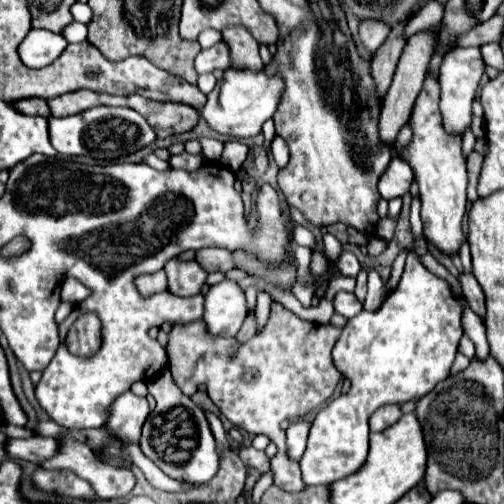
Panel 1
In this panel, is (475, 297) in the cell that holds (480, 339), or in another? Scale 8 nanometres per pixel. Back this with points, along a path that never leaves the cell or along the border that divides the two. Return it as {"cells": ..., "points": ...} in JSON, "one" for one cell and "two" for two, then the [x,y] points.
{"cells":"two","points":[[465,304],[468,304],[471,307],[471,310],[473,310],[473,312],[477,314],[477,316],[480,316],[482,319],[484,319]]}

